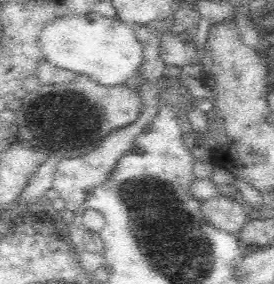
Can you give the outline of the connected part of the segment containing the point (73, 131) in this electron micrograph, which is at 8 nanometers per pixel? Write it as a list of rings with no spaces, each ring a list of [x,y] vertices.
[[[86,75],[74,77],[70,85],[48,85],[44,95],[30,93],[30,97],[38,97],[38,101],[24,103],[18,111],[18,141],[22,147],[46,157],[82,157],[94,151],[94,147],[100,147],[110,133],[134,123],[142,111],[142,99],[132,87],[104,87]]]

